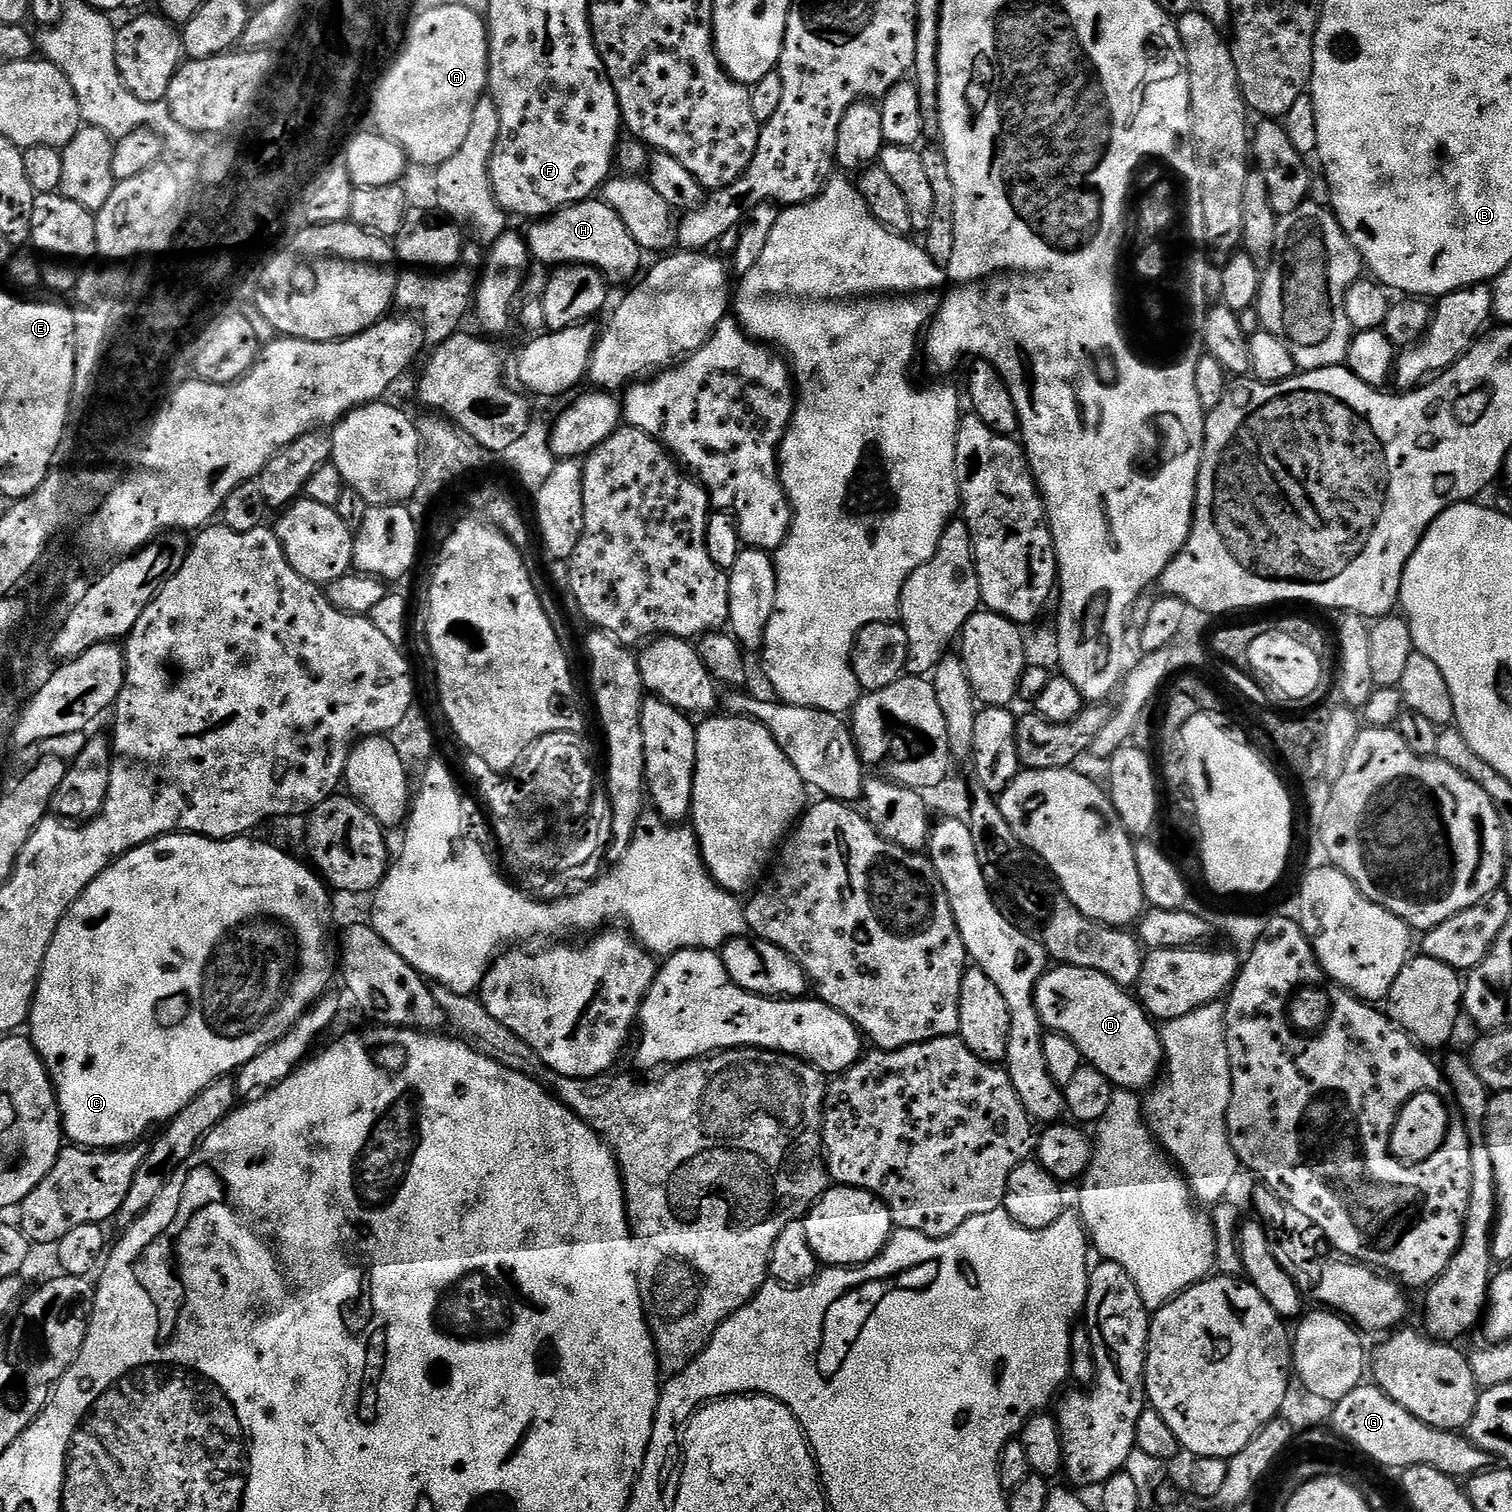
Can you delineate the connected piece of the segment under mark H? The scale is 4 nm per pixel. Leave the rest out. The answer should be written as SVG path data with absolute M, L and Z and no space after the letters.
M593 198L568 208L559 208L554 215L535 221L531 227L526 232L528 250L535 259L536 256L540 259L537 261L541 265L589 264L599 268L612 282L628 280L641 271L642 249L634 242L626 222L622 222L622 218L618 218L618 214L603 199Z

